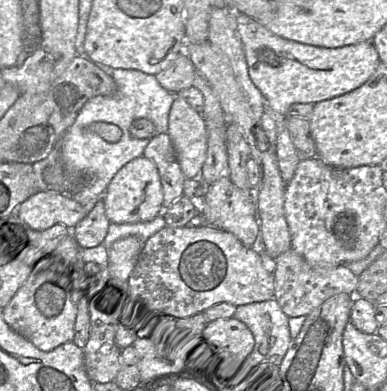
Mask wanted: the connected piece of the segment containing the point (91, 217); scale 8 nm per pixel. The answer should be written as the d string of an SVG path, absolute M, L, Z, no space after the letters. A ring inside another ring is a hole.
M100 198L71 231L80 249L86 249L103 243L110 223L105 213L104 201Z

